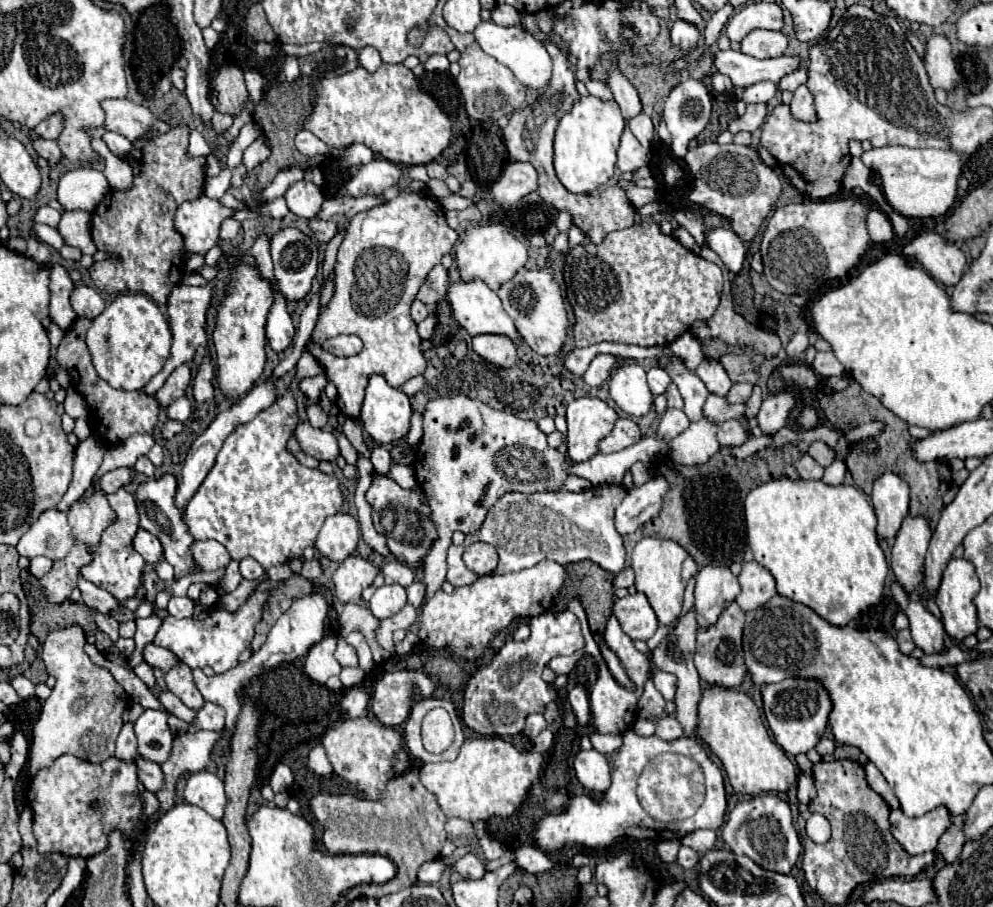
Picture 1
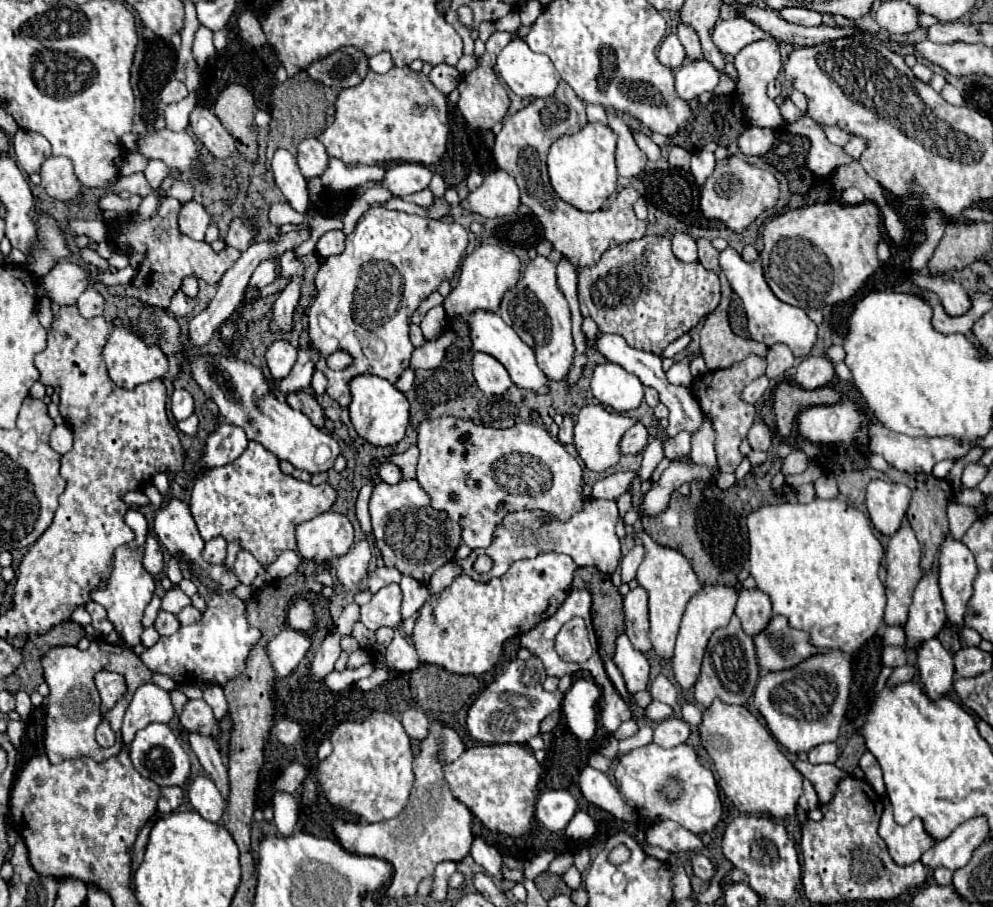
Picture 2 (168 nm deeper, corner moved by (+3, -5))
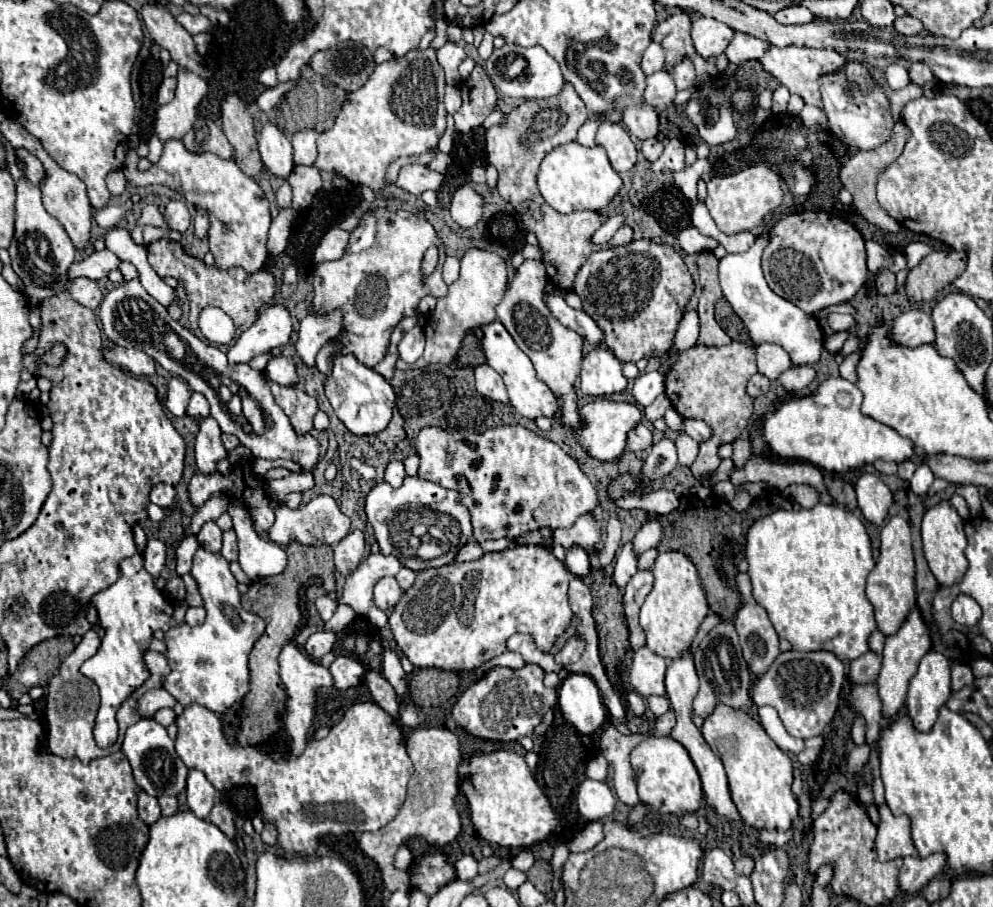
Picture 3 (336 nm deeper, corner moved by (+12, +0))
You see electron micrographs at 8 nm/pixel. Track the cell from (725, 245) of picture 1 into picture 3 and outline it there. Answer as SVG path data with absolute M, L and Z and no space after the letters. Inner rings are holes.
M763 234L755 240L755 244L743 254L727 254L719 260L719 280L725 298L737 312L737 316L747 326L751 340L755 344L761 342L775 342L787 350L793 364L815 364L821 356L823 346L823 332L817 324L817 318L805 314L793 302L783 300L777 296L765 282L761 272L761 252L767 244L769 236Z

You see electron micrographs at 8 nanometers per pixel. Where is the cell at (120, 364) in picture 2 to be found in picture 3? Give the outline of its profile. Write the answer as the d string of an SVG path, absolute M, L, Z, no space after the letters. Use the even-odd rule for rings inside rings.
M121 346L101 348L101 350L103 350L103 358L113 368L127 370L127 372L131 372L135 376L153 376L155 374L155 362L143 350L121 348Z

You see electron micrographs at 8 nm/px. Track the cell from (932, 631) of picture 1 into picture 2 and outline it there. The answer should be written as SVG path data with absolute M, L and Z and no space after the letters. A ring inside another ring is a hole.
M930 639L918 649L918 671L926 695L932 701L942 699L952 691L954 653L944 649L938 639Z

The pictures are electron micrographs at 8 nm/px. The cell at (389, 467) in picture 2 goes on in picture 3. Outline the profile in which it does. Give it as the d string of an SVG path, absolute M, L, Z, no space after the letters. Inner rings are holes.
M399 460L389 462L389 466L385 468L385 474L383 474L383 480L385 480L385 482L389 482L393 488L397 488L397 486L401 486L401 484L403 484L403 478L405 478L403 462L399 462Z

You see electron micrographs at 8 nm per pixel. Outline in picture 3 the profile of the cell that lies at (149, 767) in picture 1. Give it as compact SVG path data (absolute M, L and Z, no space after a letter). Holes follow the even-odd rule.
M163 794L163 796L159 798L159 806L161 806L161 812L163 812L165 816L175 814L175 812L177 812L177 798Z

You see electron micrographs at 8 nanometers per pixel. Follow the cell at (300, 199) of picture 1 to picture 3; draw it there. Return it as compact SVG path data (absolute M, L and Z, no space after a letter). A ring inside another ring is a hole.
M265 124L259 132L259 154L265 168L281 180L287 180L293 170L291 142L275 124Z

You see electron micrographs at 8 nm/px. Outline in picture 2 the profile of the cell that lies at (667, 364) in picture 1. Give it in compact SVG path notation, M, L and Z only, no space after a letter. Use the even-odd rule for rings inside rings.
M682 431L682 433L678 433L676 437L672 437L664 443L664 455L670 461L680 459L688 453L690 453L690 433L688 431Z

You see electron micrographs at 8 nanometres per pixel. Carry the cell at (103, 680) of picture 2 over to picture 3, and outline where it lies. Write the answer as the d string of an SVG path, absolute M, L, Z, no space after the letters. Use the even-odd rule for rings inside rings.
M139 524L133 526L133 534L135 534L137 552L119 562L119 580L91 598L91 604L97 608L99 622L101 622L101 628L105 630L105 636L101 640L97 654L81 666L81 672L97 684L101 694L101 706L97 710L95 728L93 728L95 742L101 748L111 746L117 740L115 712L119 704L149 678L149 672L141 660L141 654L149 648L153 630L165 632L177 624L171 618L173 604L165 604L165 596L155 588L153 576L143 568L143 556L139 548L145 550L147 536Z

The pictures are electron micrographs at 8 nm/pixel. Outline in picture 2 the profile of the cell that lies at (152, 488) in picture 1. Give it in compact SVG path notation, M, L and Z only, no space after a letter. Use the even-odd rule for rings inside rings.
M170 499L164 509L156 513L154 519L154 533L158 535L158 541L162 547L172 555L178 557L182 575L186 579L192 579L192 583L200 589L204 595L208 607L202 617L202 621L178 629L170 637L160 637L160 641L146 649L142 655L142 661L150 671L162 673L172 677L178 685L226 685L228 681L236 679L242 675L242 669L246 667L246 657L252 651L252 647L258 643L262 637L260 629L254 629L246 621L246 607L244 601L232 595L232 589L238 585L236 575L224 567L224 565L212 565L202 559L202 537L198 535L196 523L192 519L192 513L188 505L184 505L178 499Z

